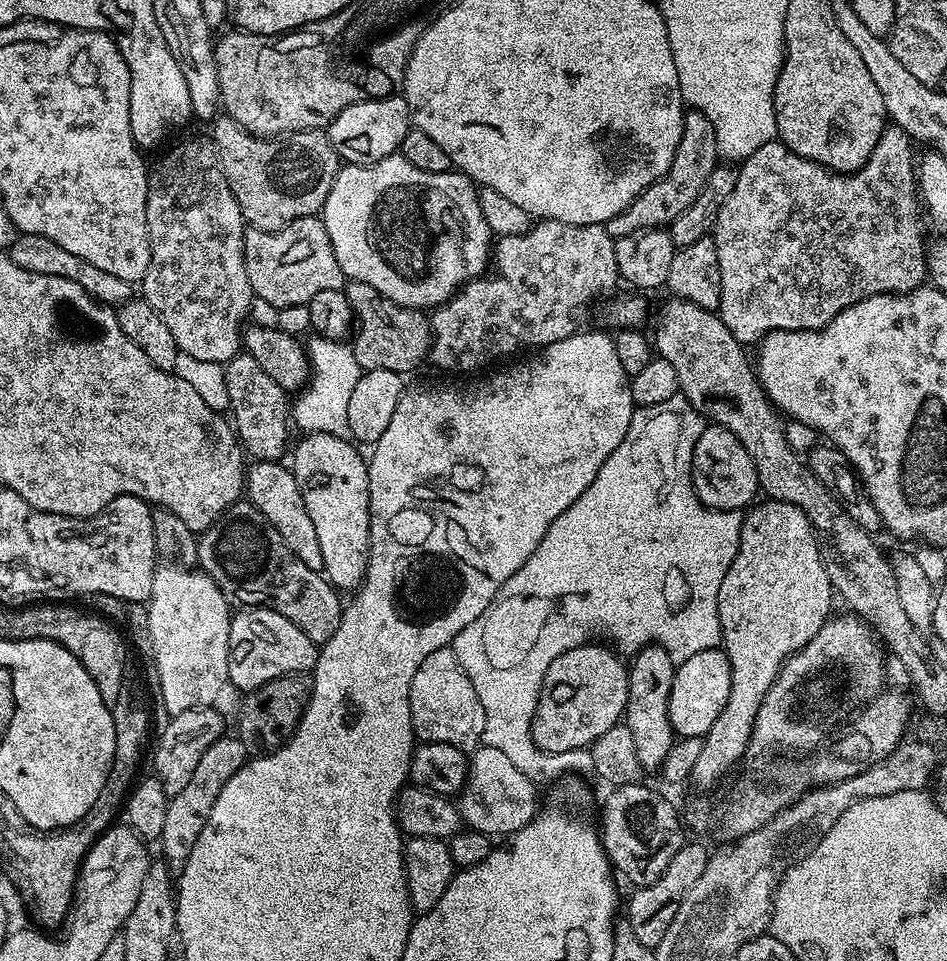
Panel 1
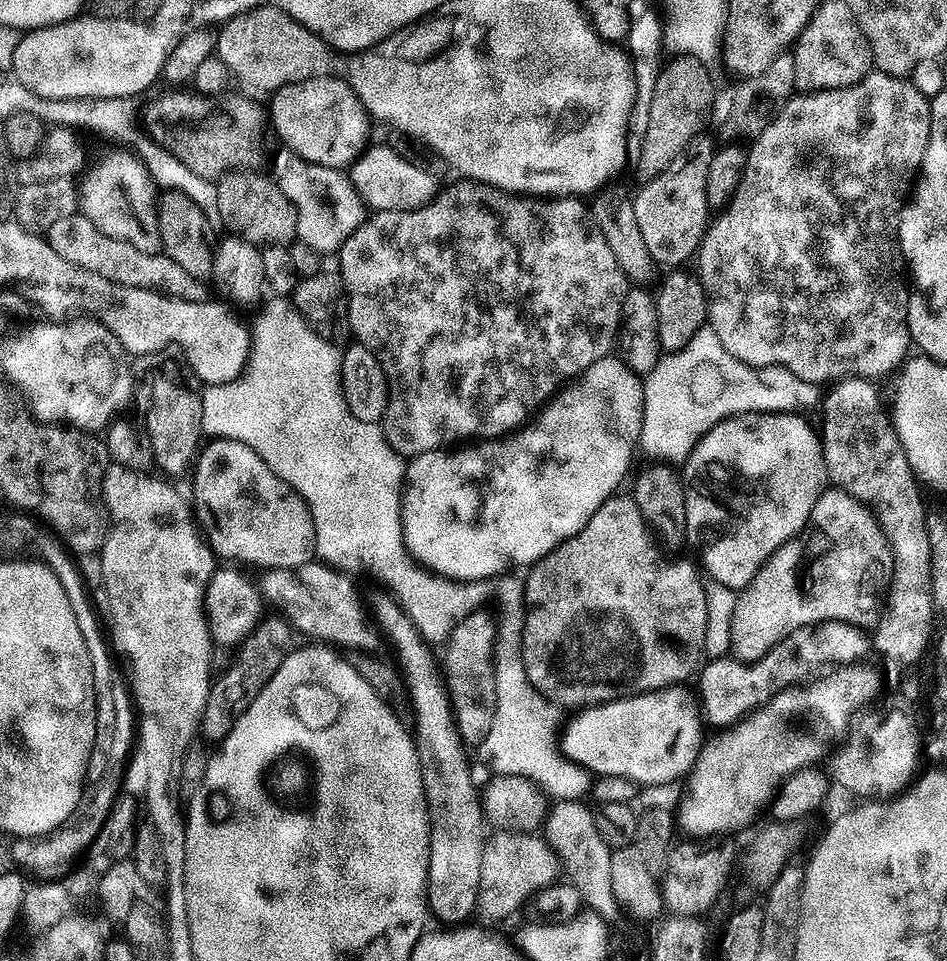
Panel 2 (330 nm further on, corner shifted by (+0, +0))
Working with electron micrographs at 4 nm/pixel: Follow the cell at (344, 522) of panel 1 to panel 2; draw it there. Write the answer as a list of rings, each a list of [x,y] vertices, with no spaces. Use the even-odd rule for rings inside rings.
[[[385,594],[377,598],[376,624],[384,631],[389,646],[396,651],[394,663],[404,680],[404,691],[408,693],[410,705],[410,720],[414,725],[416,753],[420,759],[422,786],[430,822],[426,893],[428,906],[433,917],[436,915],[440,920],[452,920],[448,922],[464,922],[475,911],[481,856],[486,839],[486,821],[480,806],[480,792],[478,784],[476,788],[472,781],[472,768],[468,765],[469,749],[456,729],[442,668],[437,657],[436,660],[432,657],[433,649],[428,641],[421,638],[420,631],[412,625],[412,619],[391,595]]]

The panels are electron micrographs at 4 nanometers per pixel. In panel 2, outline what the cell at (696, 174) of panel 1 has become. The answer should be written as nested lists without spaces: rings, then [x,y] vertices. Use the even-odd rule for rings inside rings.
[[[677,56],[669,61],[661,67],[656,79],[654,98],[650,98],[650,122],[646,122],[640,152],[634,158],[637,185],[658,178],[674,158],[683,156],[693,140],[705,131],[712,112],[712,76],[705,61],[694,56]]]

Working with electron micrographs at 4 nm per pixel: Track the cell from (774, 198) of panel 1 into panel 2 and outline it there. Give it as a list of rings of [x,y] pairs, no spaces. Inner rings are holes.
[[[869,71],[854,86],[793,95],[765,128],[751,141],[744,162],[744,173],[736,193],[720,216],[709,223],[700,241],[698,279],[708,300],[707,327],[718,334],[718,342],[752,368],[785,368],[798,378],[821,386],[849,378],[875,381],[876,376],[895,373],[910,350],[908,335],[908,293],[906,265],[900,254],[898,226],[910,189],[920,171],[922,154],[930,136],[930,100],[918,92],[908,78]]]

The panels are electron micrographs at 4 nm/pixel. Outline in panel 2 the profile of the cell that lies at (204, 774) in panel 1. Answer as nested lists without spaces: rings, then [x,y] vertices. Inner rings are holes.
[[[279,615],[270,616],[261,619],[260,625],[244,639],[243,644],[239,645],[229,668],[213,679],[199,727],[199,731],[206,739],[219,742],[226,738],[226,734],[230,734],[234,722],[238,722],[238,718],[248,709],[250,702],[254,702],[262,686],[266,686],[266,682],[274,678],[278,666],[282,666],[288,653],[293,651],[294,629],[292,625]]]

